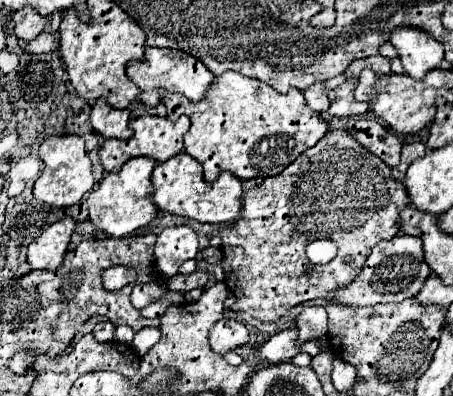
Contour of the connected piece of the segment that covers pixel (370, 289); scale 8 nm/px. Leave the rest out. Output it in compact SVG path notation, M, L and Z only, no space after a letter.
M400 235L390 241L380 241L372 255L366 259L364 269L360 275L344 289L334 291L334 299L342 305L376 305L376 303L400 303L404 299L414 297L420 287L424 285L424 279L430 275L430 267L424 263L424 249L420 239L410 235Z

